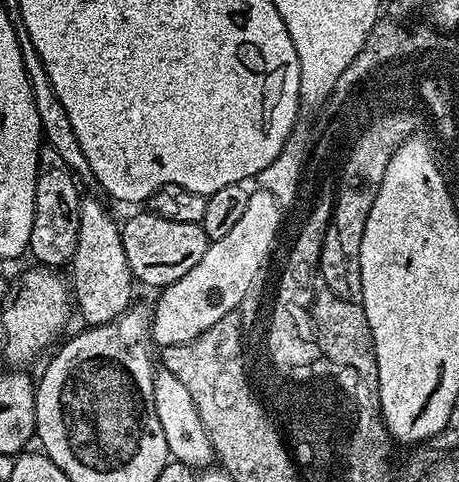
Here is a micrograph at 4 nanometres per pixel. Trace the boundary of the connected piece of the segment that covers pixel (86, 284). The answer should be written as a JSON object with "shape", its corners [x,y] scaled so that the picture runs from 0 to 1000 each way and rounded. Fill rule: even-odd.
{"shape":[[[181,409],[172,415],[172,473],[168,475],[168,517],[159,525],[150,548],[150,595],[159,606],[159,629],[192,676],[233,672],[251,664],[264,649],[288,635],[285,587],[290,573],[281,558],[281,541],[272,541],[272,508],[268,506],[268,481],[261,465],[251,463],[246,448],[233,440],[233,429],[216,409]]]}

